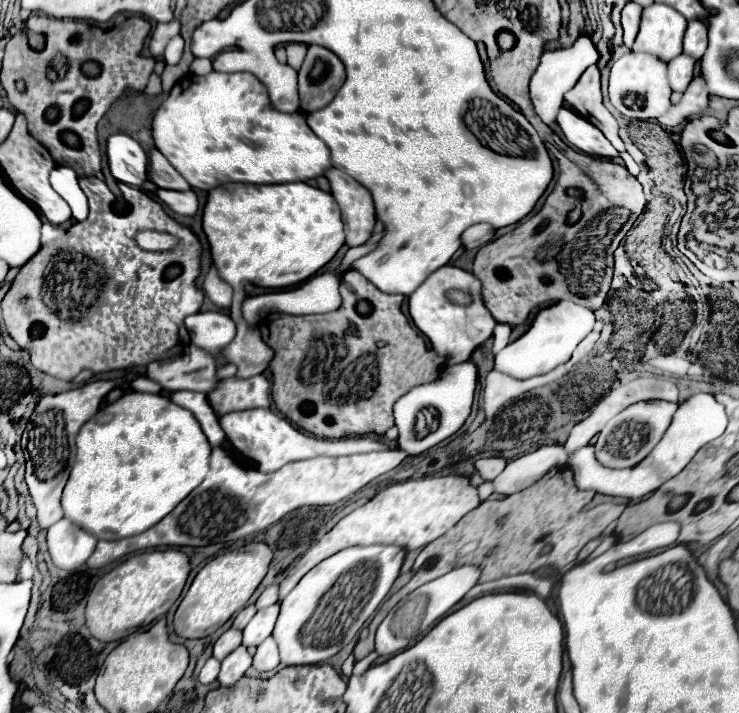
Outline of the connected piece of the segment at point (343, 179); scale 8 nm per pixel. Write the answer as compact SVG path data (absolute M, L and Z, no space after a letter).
M336 168L326 170L324 176L328 178L330 192L342 210L346 226L346 244L348 246L364 244L370 238L372 228L376 224L370 192L364 186L360 186L354 178Z

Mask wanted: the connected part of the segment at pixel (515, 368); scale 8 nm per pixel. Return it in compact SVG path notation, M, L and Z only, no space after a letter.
M560 300L548 308L542 308L536 314L530 328L518 340L510 342L506 348L496 352L494 370L502 372L506 376L512 376L516 380L526 380L532 376L546 374L546 372L554 370L556 366L570 360L574 348L586 338L586 334L592 330L592 326L594 326L594 312L580 304Z

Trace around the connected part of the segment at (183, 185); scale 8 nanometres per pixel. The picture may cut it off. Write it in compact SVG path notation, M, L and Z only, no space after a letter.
M150 150L150 182L166 190L190 190L188 182L170 166L170 162L158 150Z

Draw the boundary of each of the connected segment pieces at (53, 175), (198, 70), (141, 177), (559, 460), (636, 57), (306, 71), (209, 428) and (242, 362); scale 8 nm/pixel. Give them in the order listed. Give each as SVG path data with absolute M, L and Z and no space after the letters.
M64 166L54 168L54 172L50 172L50 184L68 202L68 206L72 210L72 218L78 222L86 220L88 202L86 202L84 192L78 186L78 176L74 174L74 170L64 168Z
M195 58L190 67L191 73L196 75L204 75L212 70L212 61L206 58Z
M114 134L108 138L106 146L110 174L124 184L138 186L146 182L148 156L142 146L126 134Z
M560 444L542 446L536 452L524 454L508 462L502 474L494 480L494 492L502 496L520 492L532 486L536 480L540 480L554 466L564 466L564 464L566 464L566 450Z
M628 52L618 58L610 70L610 86L608 96L612 106L624 118L636 120L650 120L662 116L670 108L670 86L666 78L666 62L658 60L656 56L642 54L642 52Z
M308 46L306 60L298 70L300 108L310 114L328 106L342 82L344 64L340 58L322 46Z
M180 390L180 392L172 392L170 400L186 410L190 410L194 414L194 418L200 422L202 432L206 434L208 442L212 448L218 448L224 444L226 436L222 432L222 426L218 422L218 416L214 414L214 410L210 408L206 394L200 392L188 392L188 390Z
M238 322L236 338L222 350L222 354L228 362L236 364L236 376L240 378L262 374L272 358L272 350L262 342L260 332L250 332L244 322Z

